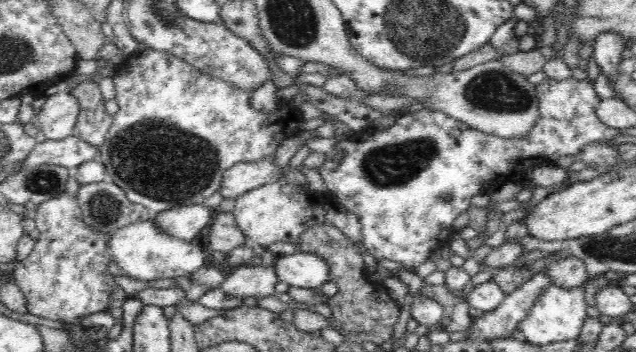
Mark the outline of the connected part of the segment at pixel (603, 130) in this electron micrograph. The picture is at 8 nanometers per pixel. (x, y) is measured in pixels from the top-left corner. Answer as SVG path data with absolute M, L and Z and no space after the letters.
M545 78L535 91L539 101L540 119L525 138L502 139L491 137L477 129L449 117L441 111L424 109L411 115L401 115L395 125L388 129L367 128L361 133L351 134L347 140L336 144L345 153L343 161L327 159L320 174L328 189L327 198L351 213L359 216L362 225L361 246L377 260L397 261L407 268L415 268L446 243L456 232L453 221L471 203L471 197L489 193L503 183L522 186L525 173L533 167L555 165L562 155L577 157L587 143L611 141L620 135L619 129L609 128L597 118L595 109L599 95L595 92L591 78L564 80Z

